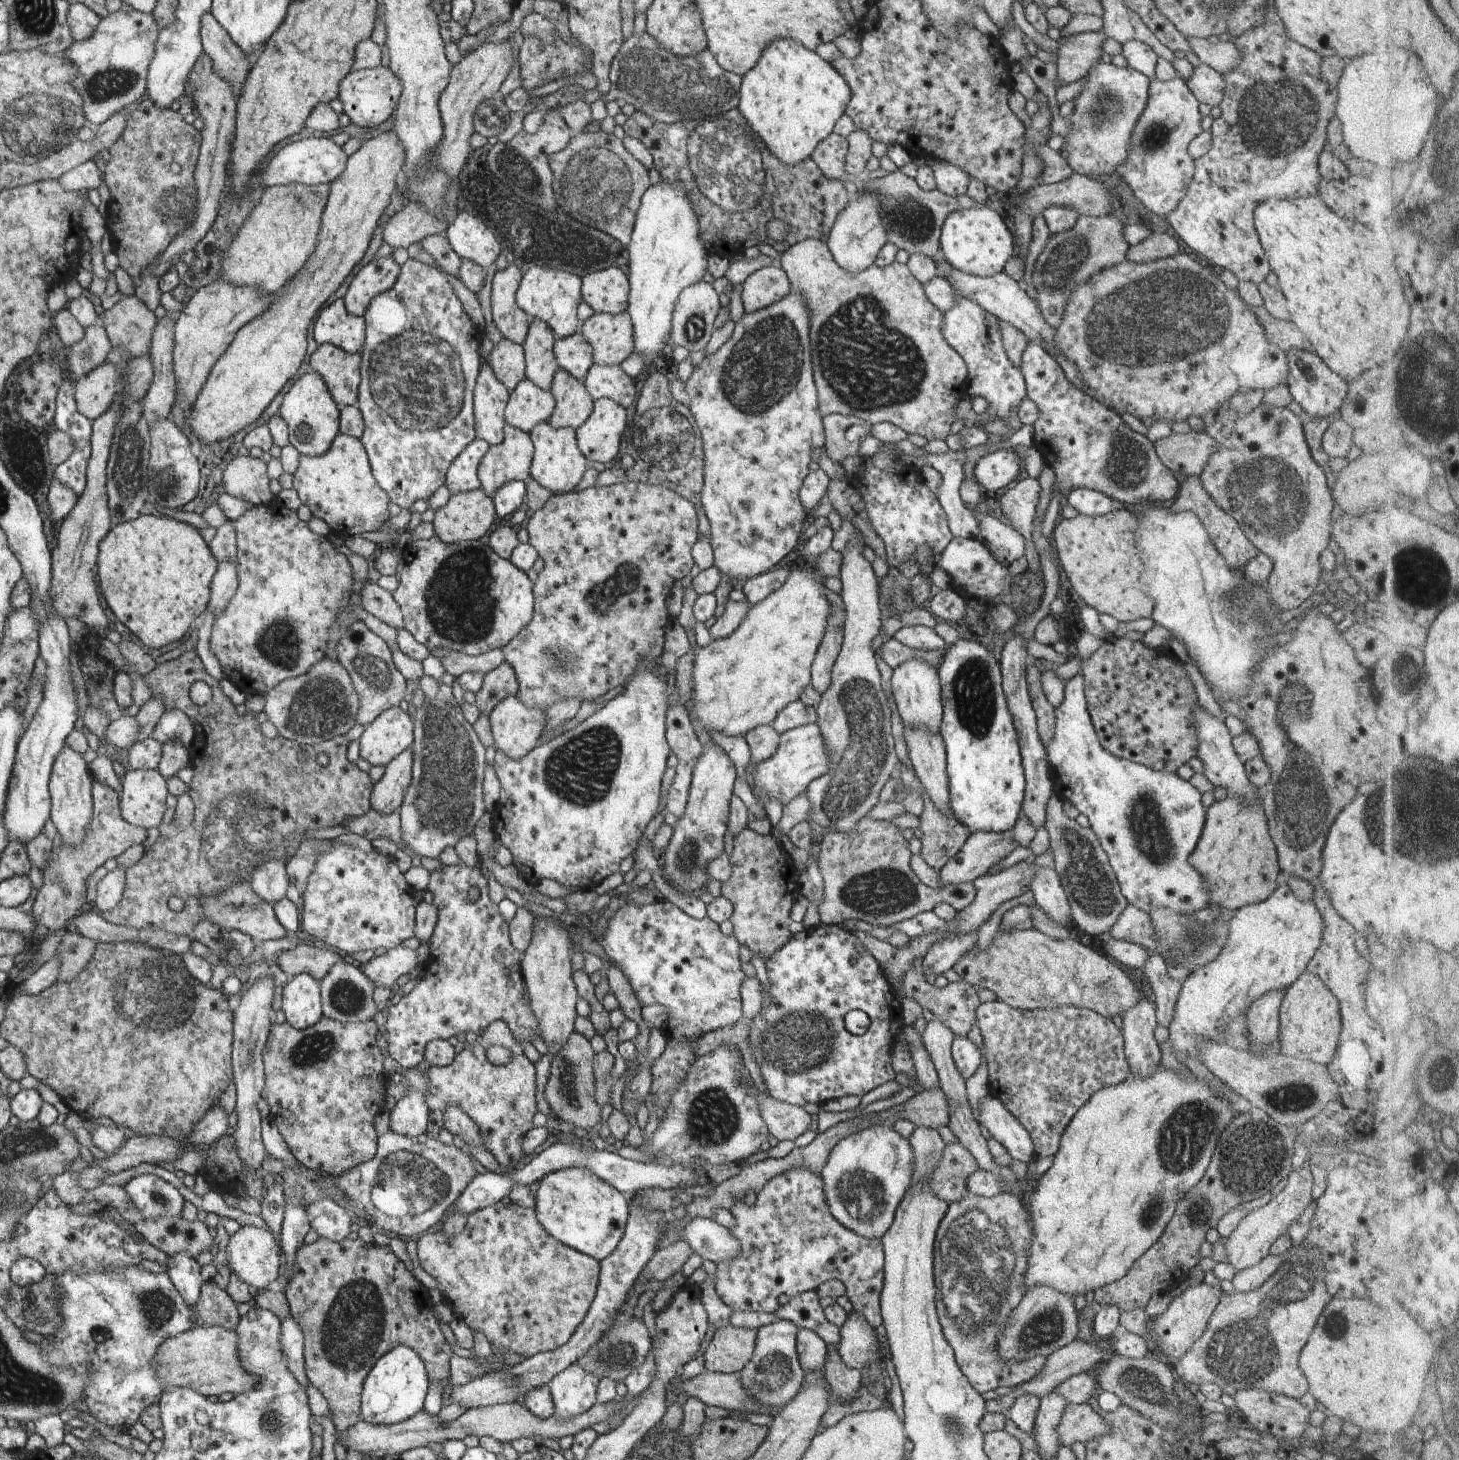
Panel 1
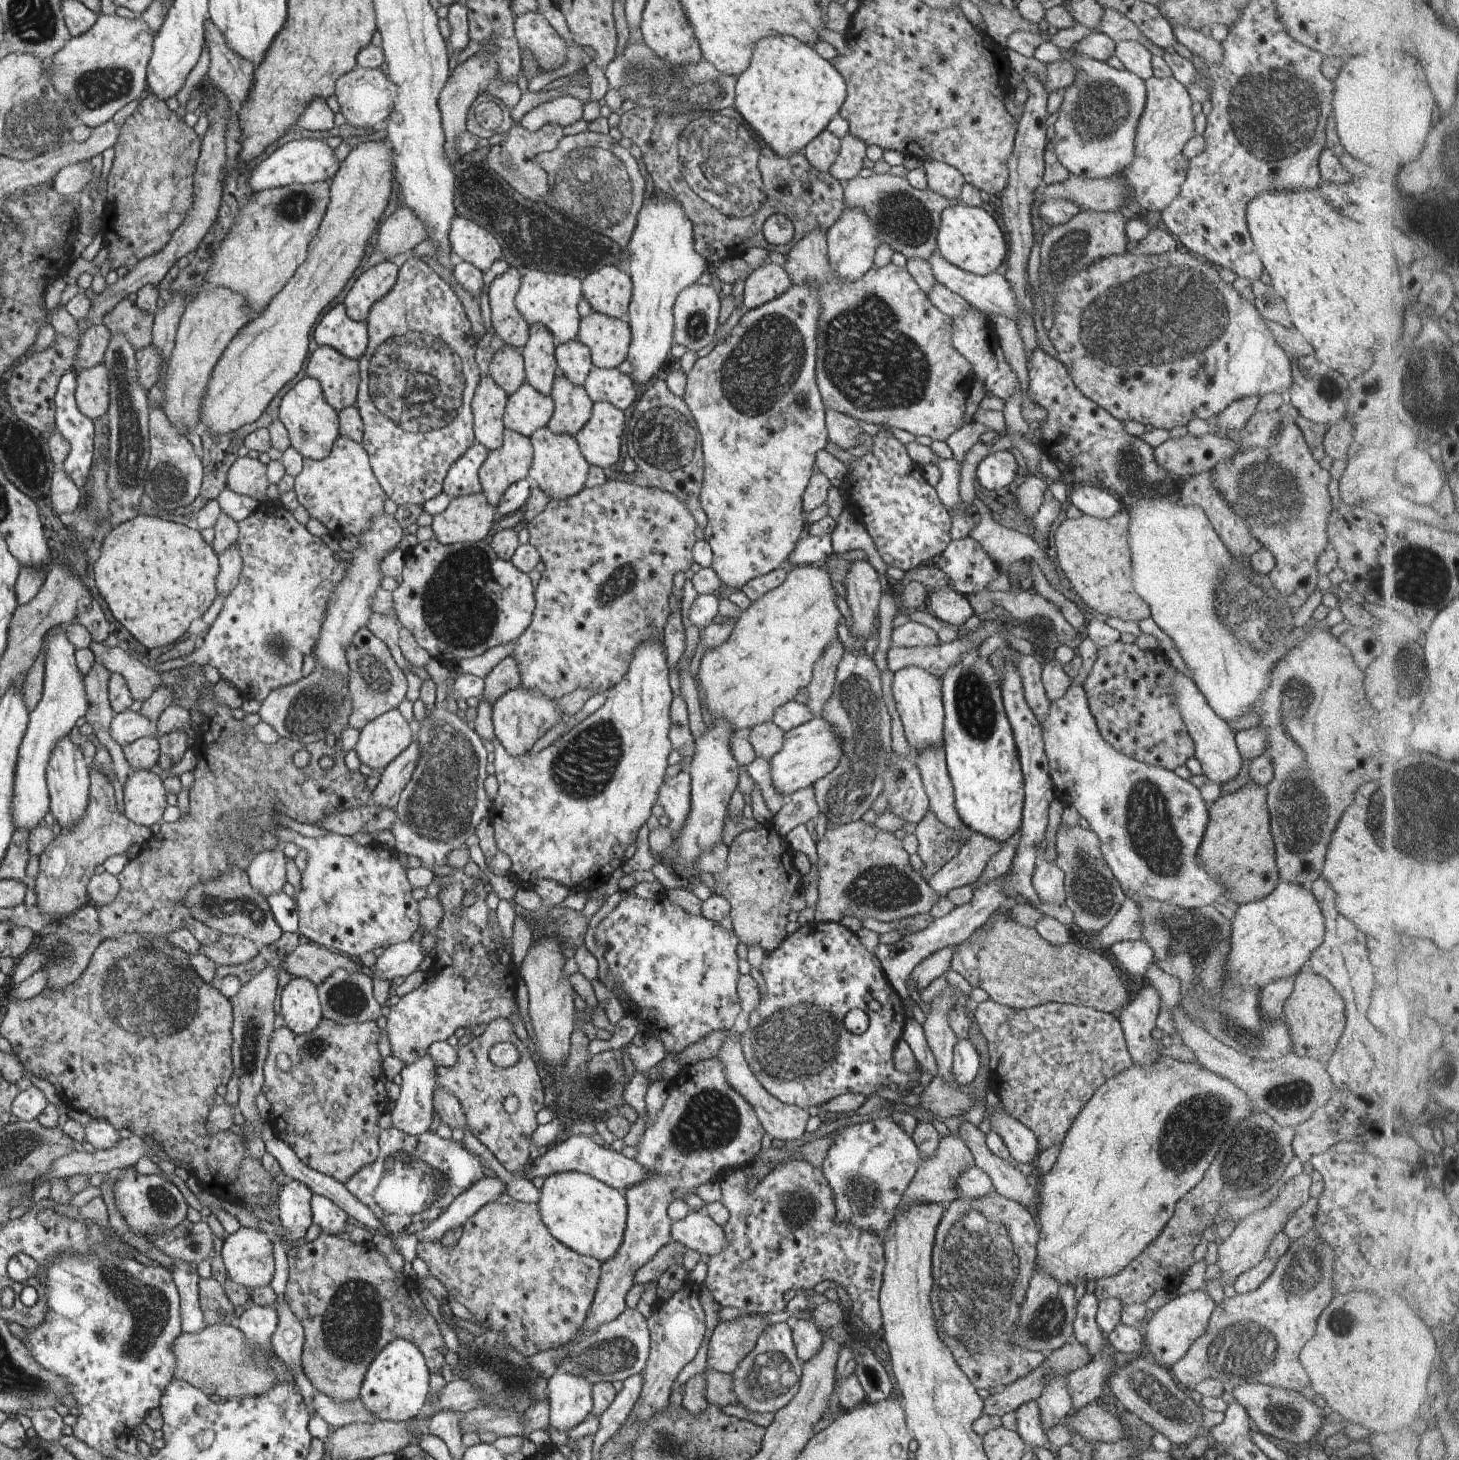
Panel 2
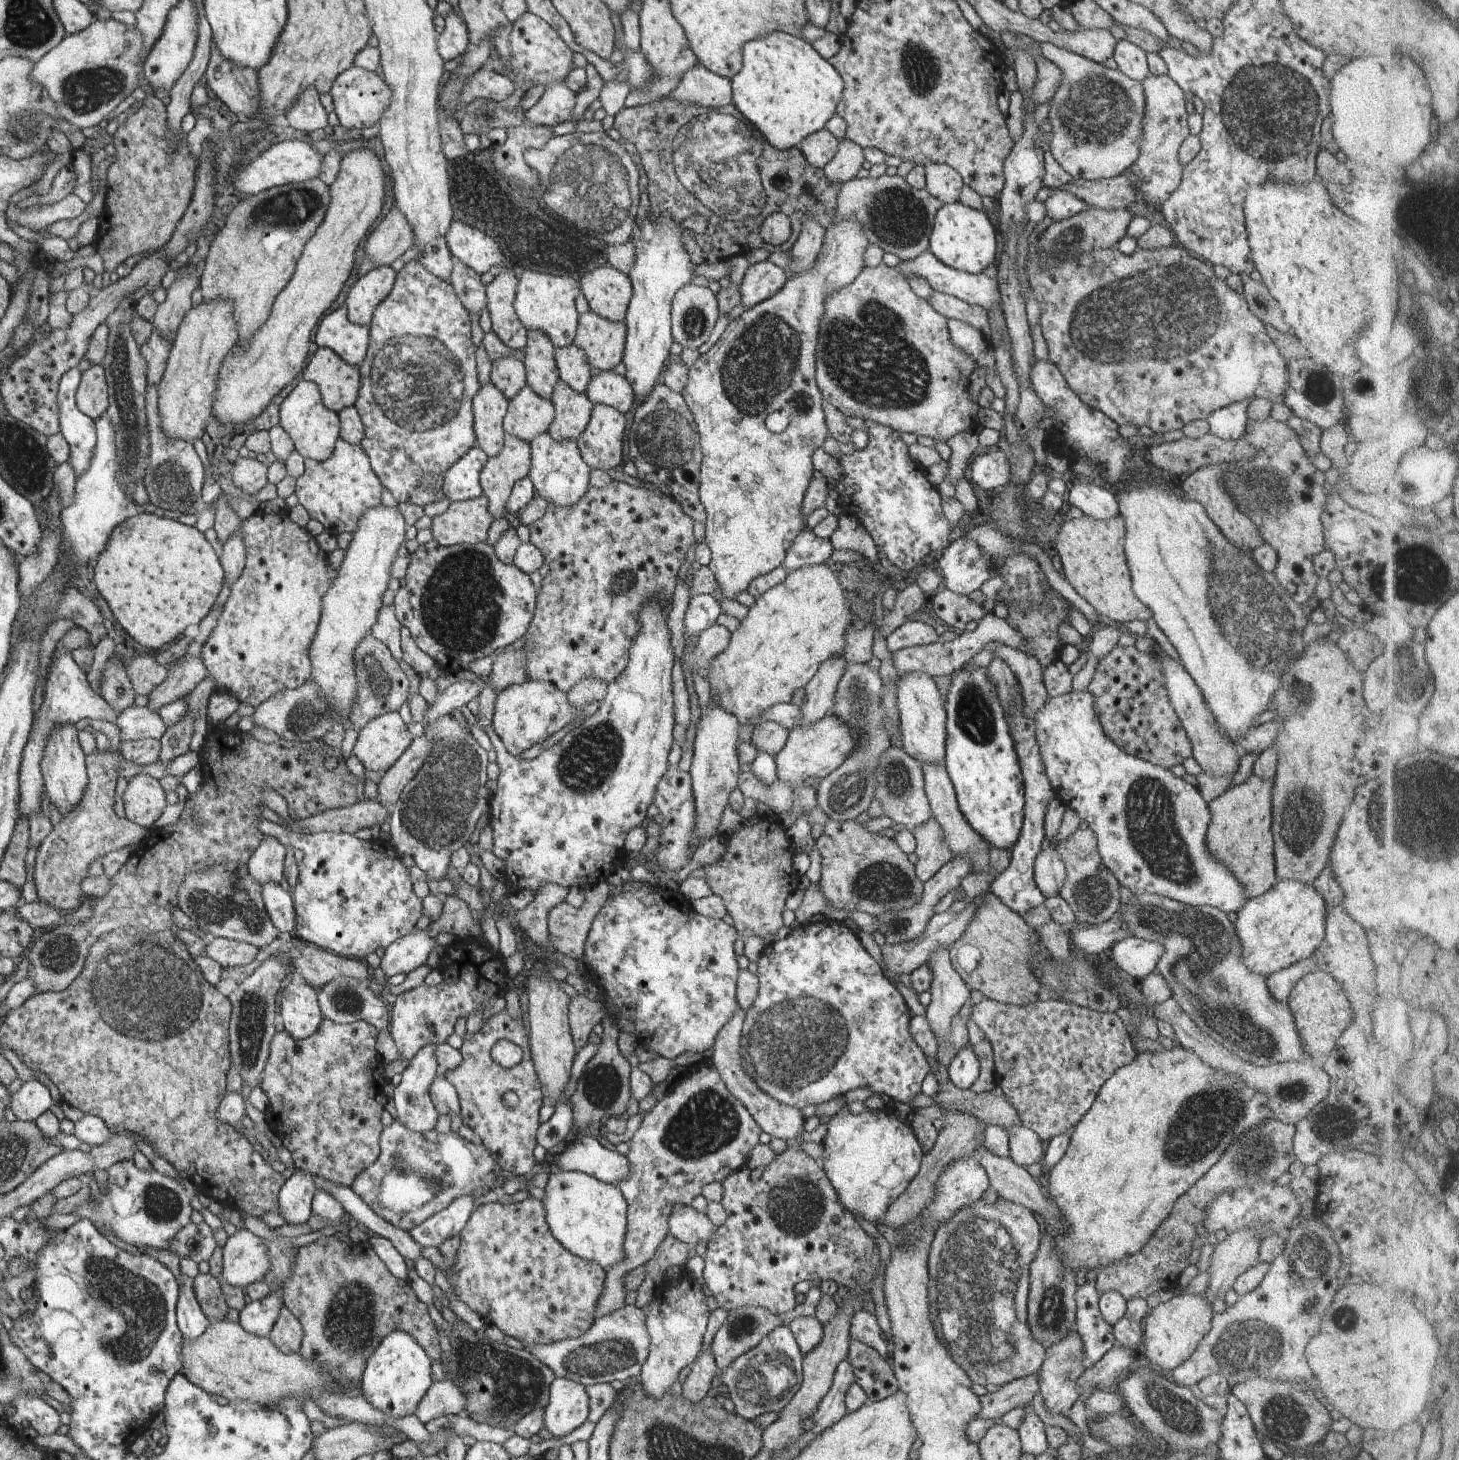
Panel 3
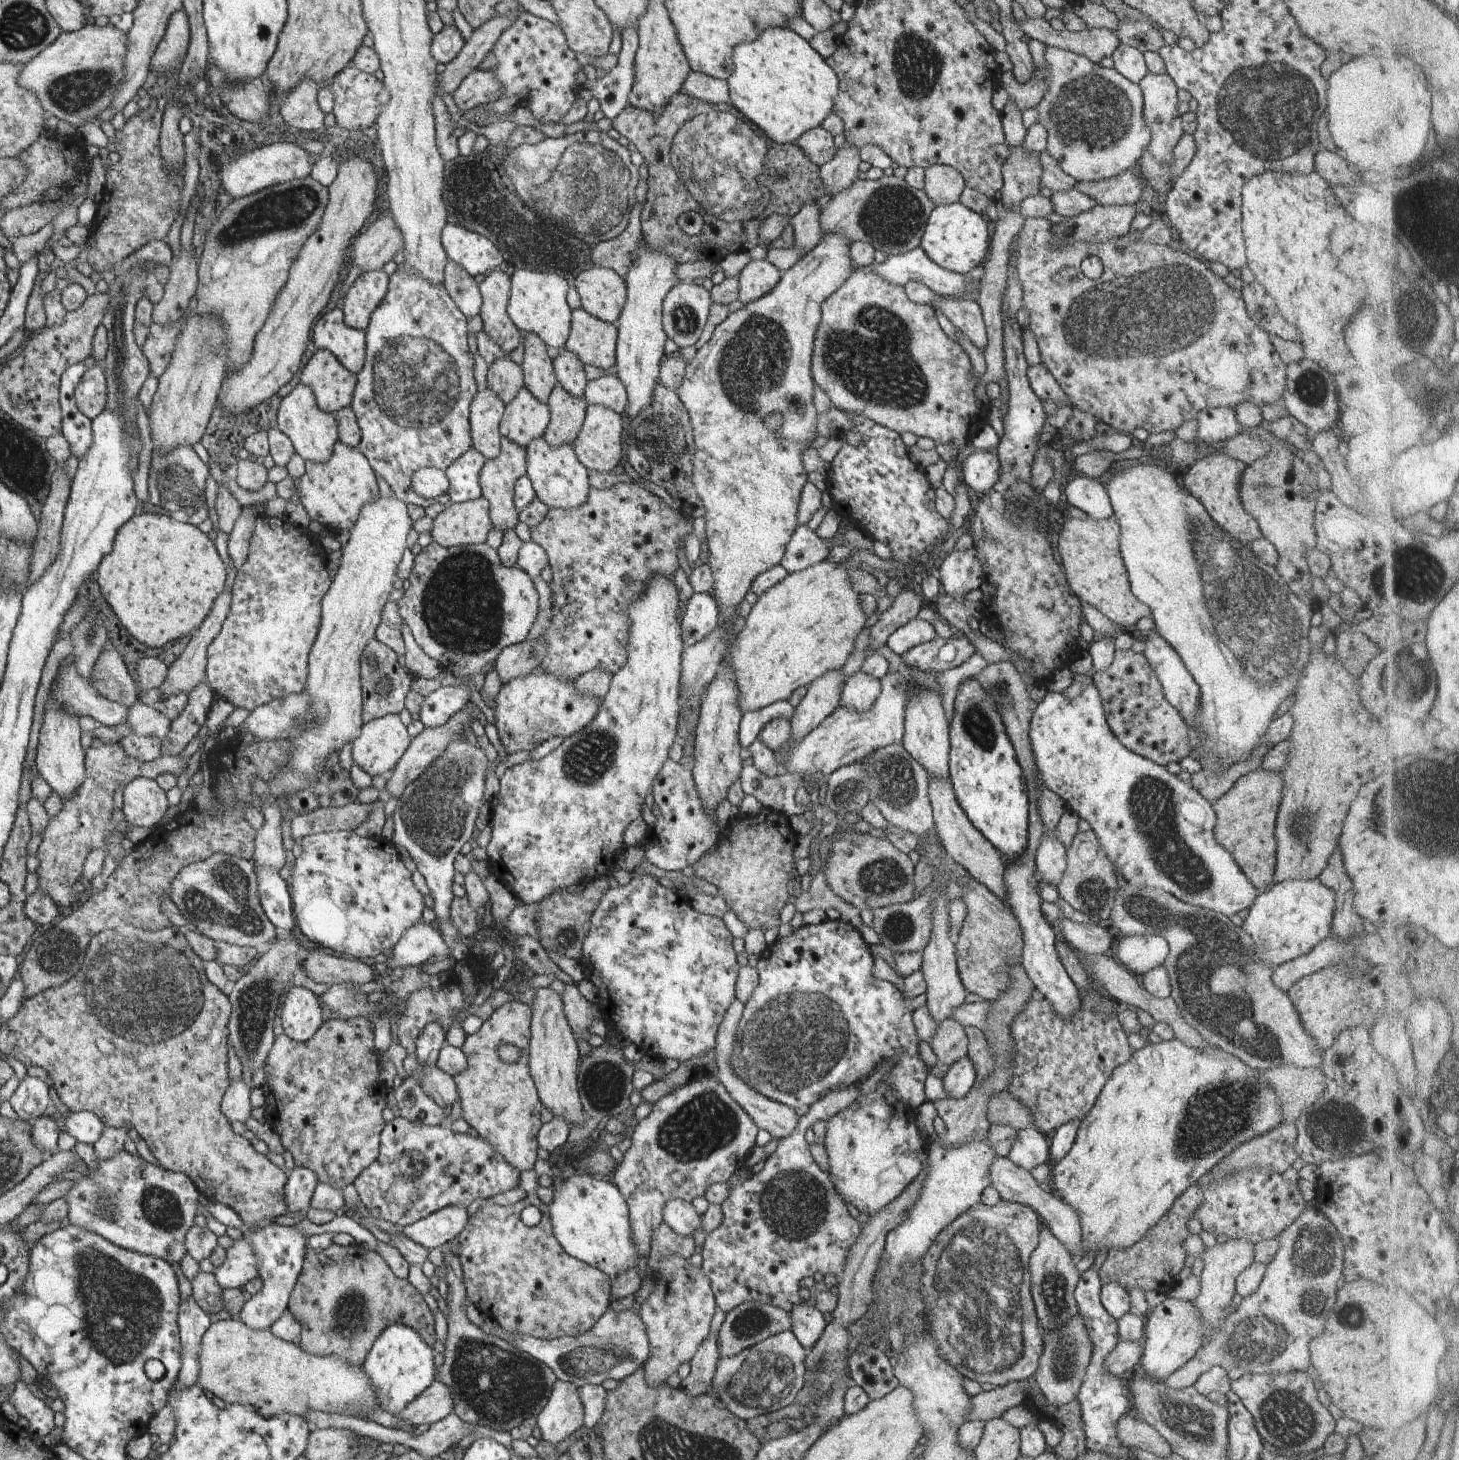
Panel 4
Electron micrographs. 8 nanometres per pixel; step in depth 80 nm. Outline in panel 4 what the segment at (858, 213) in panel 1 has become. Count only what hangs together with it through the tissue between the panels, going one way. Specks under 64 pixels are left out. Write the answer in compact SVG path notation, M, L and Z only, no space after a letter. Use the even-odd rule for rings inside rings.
M824 234L813 250L780 274L779 282L768 294L740 310L729 312L711 332L711 338L695 350L695 356L685 364L681 384L675 390L693 430L690 481L704 508L707 566L713 578L712 589L719 610L718 625L729 634L726 652L735 640L730 628L730 620L737 617L735 606L743 600L751 582L759 574L778 565L793 530L798 526L795 516L797 500L808 474L801 466L801 452L818 436L815 430L818 412L813 408L814 383L810 374L812 345L820 322L821 302L854 272L851 270L849 244L841 234ZM775 413L781 414L781 424L778 429L768 428L764 419Z

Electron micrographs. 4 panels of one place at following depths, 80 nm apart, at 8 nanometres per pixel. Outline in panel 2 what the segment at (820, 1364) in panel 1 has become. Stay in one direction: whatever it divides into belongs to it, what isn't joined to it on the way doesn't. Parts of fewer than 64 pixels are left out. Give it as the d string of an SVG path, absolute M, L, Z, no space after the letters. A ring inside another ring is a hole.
M794 1320L790 1322L792 1342L795 1353L801 1363L806 1362L817 1354L821 1348L823 1331L809 1320Z

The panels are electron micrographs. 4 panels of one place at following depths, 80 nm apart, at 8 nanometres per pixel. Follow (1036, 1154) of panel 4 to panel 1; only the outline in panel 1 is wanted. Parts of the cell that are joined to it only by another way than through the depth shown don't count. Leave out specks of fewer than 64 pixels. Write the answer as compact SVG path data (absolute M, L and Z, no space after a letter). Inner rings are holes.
M992 1095L981 1098L977 1106L977 1120L1009 1154L1013 1160L1029 1163L1034 1158L1033 1140L1029 1132Z

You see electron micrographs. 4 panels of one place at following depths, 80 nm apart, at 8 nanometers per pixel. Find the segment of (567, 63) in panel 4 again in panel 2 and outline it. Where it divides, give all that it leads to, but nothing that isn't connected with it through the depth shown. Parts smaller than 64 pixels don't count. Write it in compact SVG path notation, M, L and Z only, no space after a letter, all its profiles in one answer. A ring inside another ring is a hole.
M537 11L517 16L516 38L521 54L531 54L540 72L552 72L567 61L564 40ZM562 95L539 104L526 112L519 126L528 132L535 132L545 124L569 126L582 118L582 103L569 95Z

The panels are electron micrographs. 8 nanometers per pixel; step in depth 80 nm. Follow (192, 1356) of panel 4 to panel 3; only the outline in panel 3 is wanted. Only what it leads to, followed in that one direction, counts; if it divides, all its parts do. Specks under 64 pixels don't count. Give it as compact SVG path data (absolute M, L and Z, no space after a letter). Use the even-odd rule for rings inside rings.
M180 1274L181 1290L180 1301L177 1302L177 1327L185 1340L199 1338L207 1329L209 1320L203 1315L195 1300L192 1288L192 1279Z

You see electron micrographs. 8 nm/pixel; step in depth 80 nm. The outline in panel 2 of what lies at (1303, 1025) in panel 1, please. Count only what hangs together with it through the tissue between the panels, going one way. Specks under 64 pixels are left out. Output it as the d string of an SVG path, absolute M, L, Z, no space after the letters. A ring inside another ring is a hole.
M1301 972L1294 977L1293 988L1283 1002L1282 1018L1293 1044L1292 1054L1326 1064L1345 1027L1343 1000L1333 986L1319 974Z

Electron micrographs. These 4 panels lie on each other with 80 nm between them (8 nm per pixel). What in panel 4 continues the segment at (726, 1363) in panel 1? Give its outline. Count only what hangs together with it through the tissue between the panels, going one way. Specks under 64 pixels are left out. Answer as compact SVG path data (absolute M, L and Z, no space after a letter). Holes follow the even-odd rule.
M743 1302L725 1313L725 1319L719 1328L717 1335L718 1357L735 1356L743 1348L754 1346L779 1332L790 1330L790 1314L785 1310L763 1304L763 1302Z

